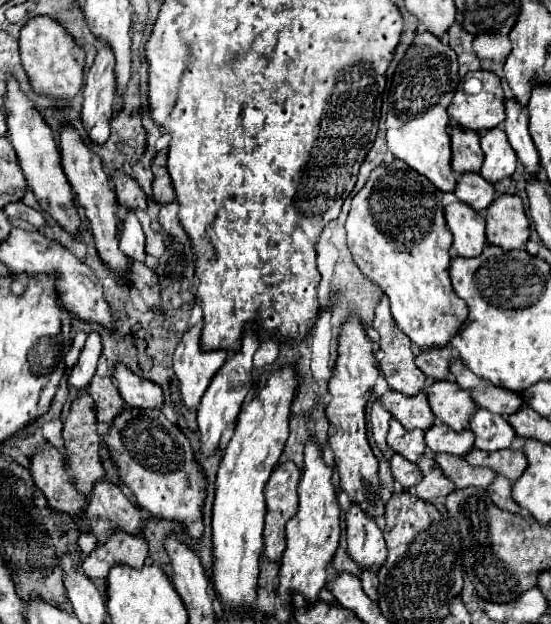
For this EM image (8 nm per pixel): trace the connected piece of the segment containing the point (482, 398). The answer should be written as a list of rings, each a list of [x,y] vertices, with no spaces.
[[[461,361],[451,363],[451,375],[455,377],[457,385],[471,391],[471,397],[477,401],[477,407],[483,407],[491,413],[499,413],[509,417],[511,413],[517,413],[523,407],[523,397],[519,393],[501,389],[491,385],[489,381],[483,381],[475,373],[471,373]]]

